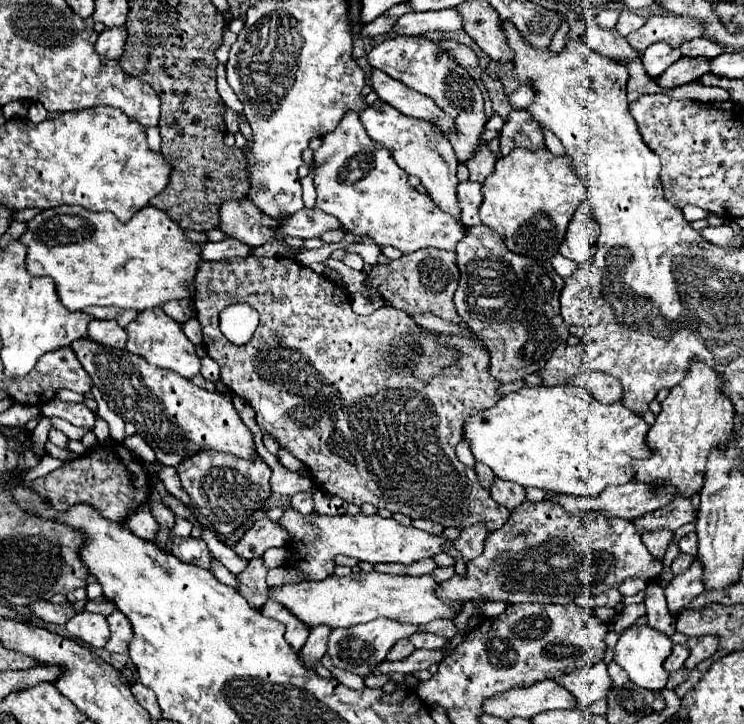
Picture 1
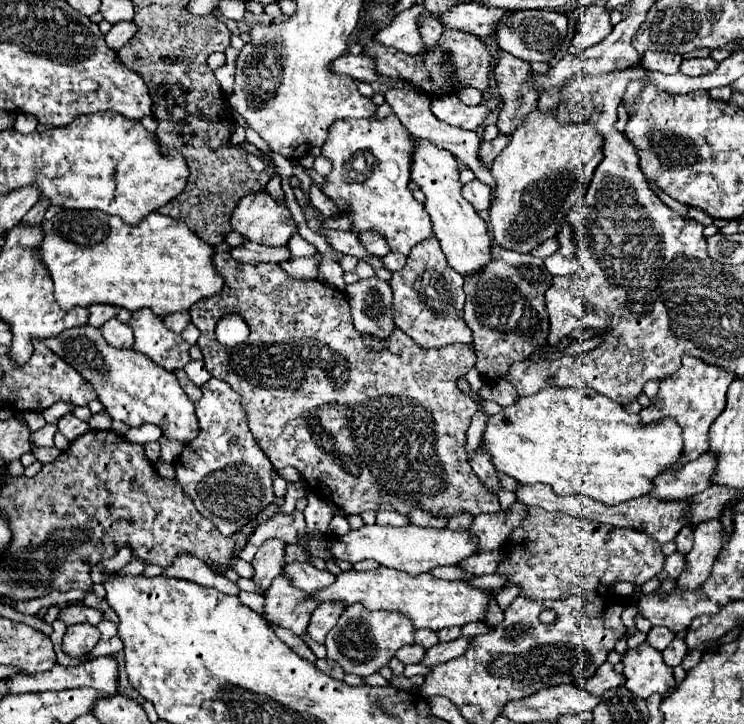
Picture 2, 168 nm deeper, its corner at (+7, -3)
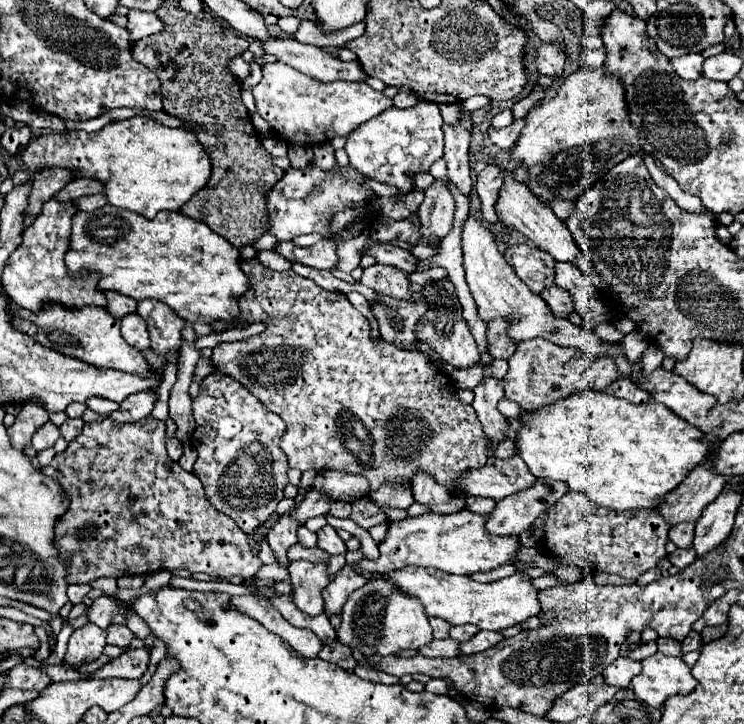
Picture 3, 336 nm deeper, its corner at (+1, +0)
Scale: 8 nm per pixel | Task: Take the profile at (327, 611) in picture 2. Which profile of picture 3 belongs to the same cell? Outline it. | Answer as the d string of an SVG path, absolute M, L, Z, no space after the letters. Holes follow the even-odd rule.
M344 566L340 574L324 588L324 614L328 618L338 616L348 596L364 584L366 584L366 578L362 574L356 574L350 566Z

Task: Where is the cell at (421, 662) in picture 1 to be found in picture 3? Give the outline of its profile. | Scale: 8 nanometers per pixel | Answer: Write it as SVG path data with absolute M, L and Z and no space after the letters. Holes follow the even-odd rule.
M480 630L474 638L460 642L460 654L476 654L482 652L494 644L498 644L498 640L502 640L500 632L490 632L490 630Z

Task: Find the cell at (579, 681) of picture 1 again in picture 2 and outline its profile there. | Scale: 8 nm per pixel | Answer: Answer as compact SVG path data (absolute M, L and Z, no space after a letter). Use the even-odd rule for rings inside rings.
M606 661L602 667L598 667L598 671L590 679L582 681L582 687L592 695L602 695L604 691L612 687L620 687L622 683L624 683L624 675L616 673L614 667Z

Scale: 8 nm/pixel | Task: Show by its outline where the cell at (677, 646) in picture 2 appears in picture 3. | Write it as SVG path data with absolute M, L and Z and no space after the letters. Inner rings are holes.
M690 632L684 640L682 640L682 654L688 654L692 650L698 650L702 646L702 638L698 632Z

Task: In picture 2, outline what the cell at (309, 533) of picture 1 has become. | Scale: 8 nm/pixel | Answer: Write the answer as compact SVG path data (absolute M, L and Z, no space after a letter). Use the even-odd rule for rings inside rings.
M364 525L356 531L346 533L344 537L328 539L332 557L344 559L350 563L362 559L376 559L382 567L392 567L398 571L406 571L410 575L428 573L434 567L444 565L460 565L464 559L476 555L480 549L476 547L476 539L468 529L432 529L432 527L382 527L382 525Z

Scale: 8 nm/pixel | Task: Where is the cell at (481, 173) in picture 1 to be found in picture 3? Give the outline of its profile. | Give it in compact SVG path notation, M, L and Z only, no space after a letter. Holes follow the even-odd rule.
M514 120L510 126L500 128L500 130L490 128L490 130L488 130L488 136L490 136L490 140L492 140L498 148L510 150L510 148L516 144L516 140L518 140L520 130L522 130L522 120Z

